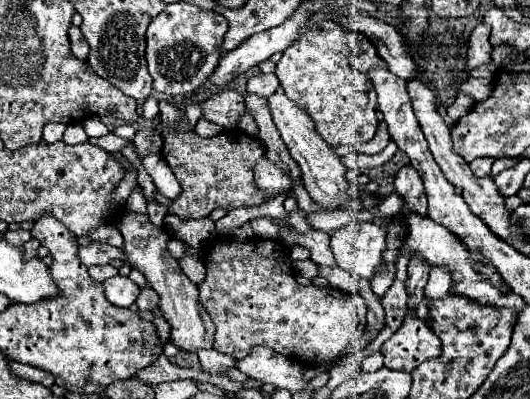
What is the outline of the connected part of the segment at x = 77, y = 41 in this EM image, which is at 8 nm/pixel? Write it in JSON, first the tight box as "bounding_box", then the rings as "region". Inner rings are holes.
{"bounding_box":[68,25,88,59],"region":[[[72,25],[70,31],[68,31],[68,37],[70,37],[70,45],[72,45],[74,57],[76,57],[76,59],[86,59],[86,57],[88,57],[88,43],[86,43],[86,39],[82,37],[80,29]]]}

